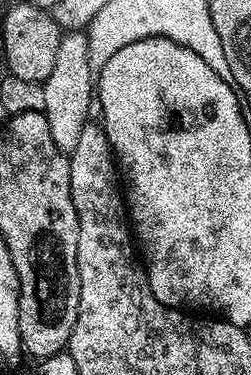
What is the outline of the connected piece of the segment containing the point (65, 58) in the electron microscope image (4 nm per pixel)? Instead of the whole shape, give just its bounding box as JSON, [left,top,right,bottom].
[41,32,93,154]

